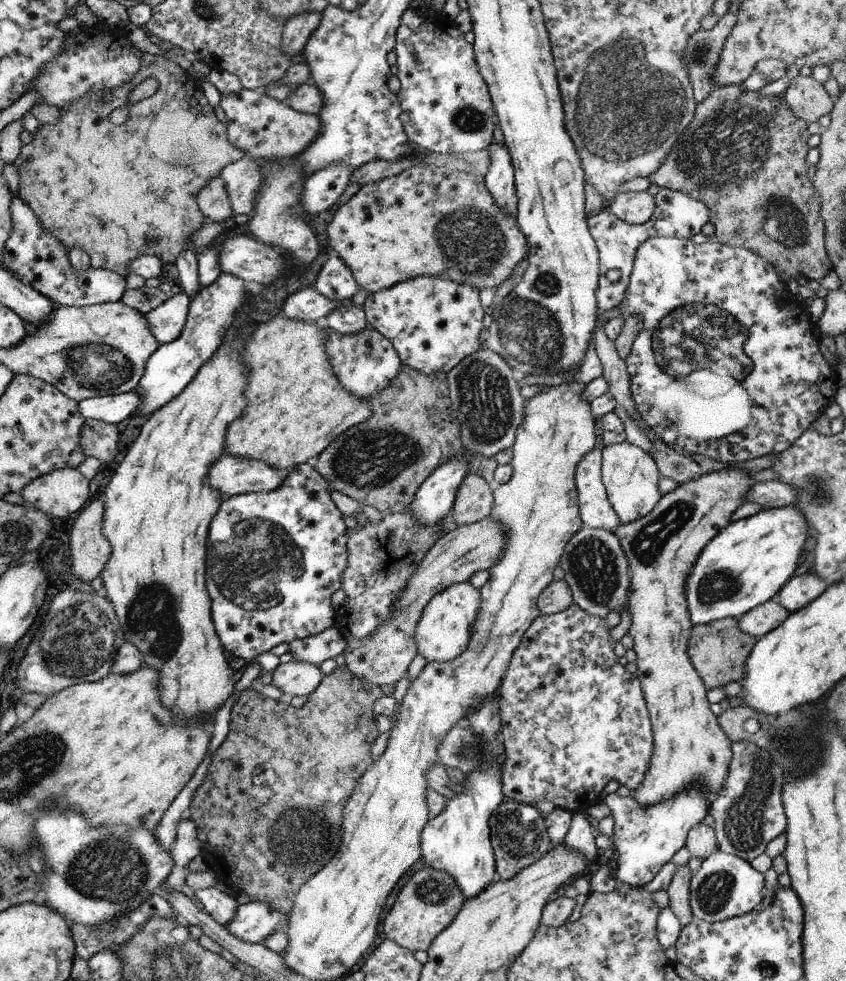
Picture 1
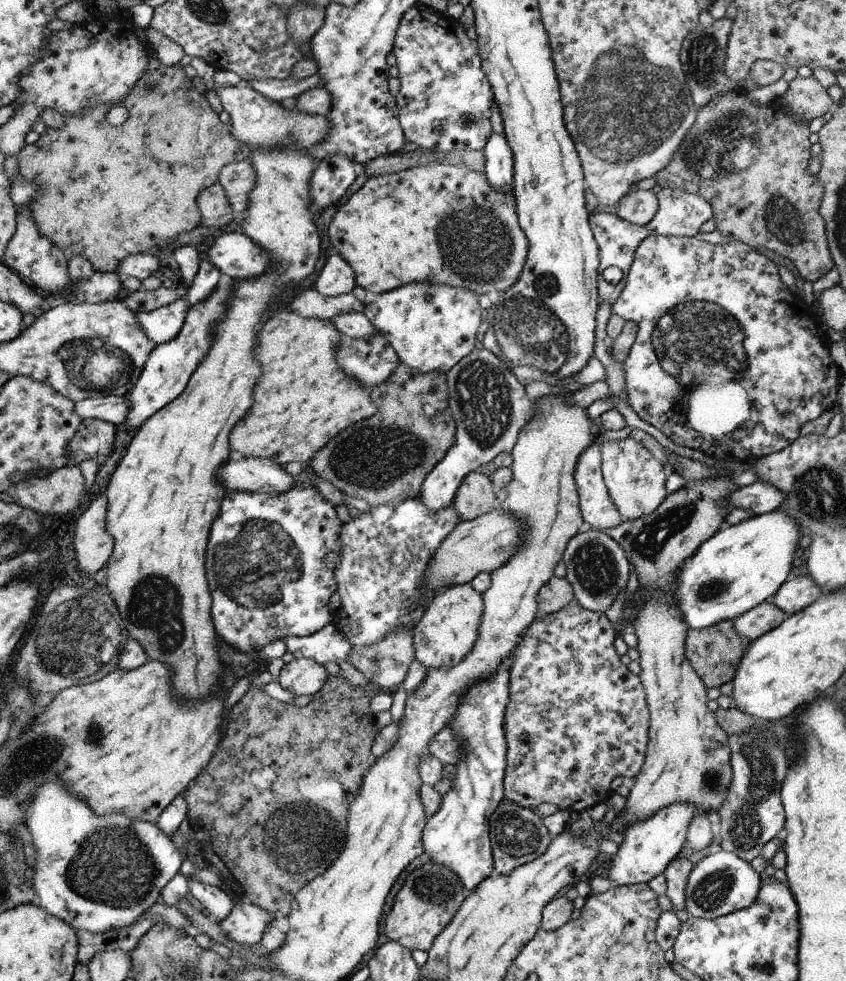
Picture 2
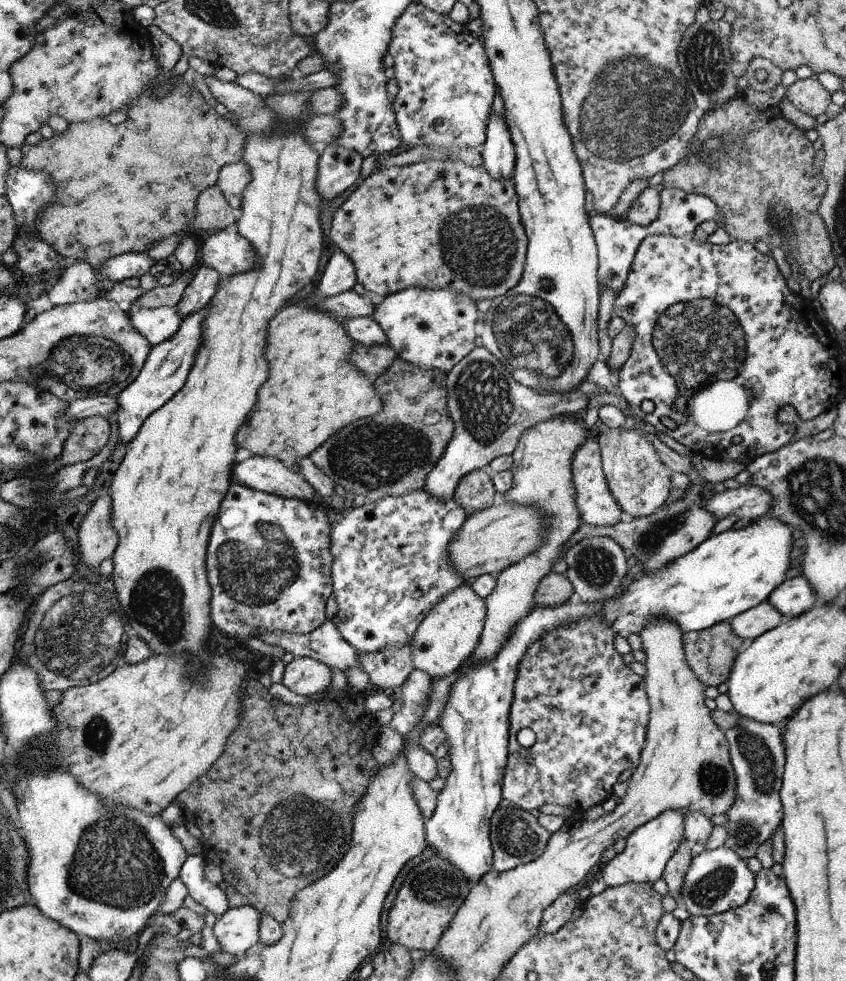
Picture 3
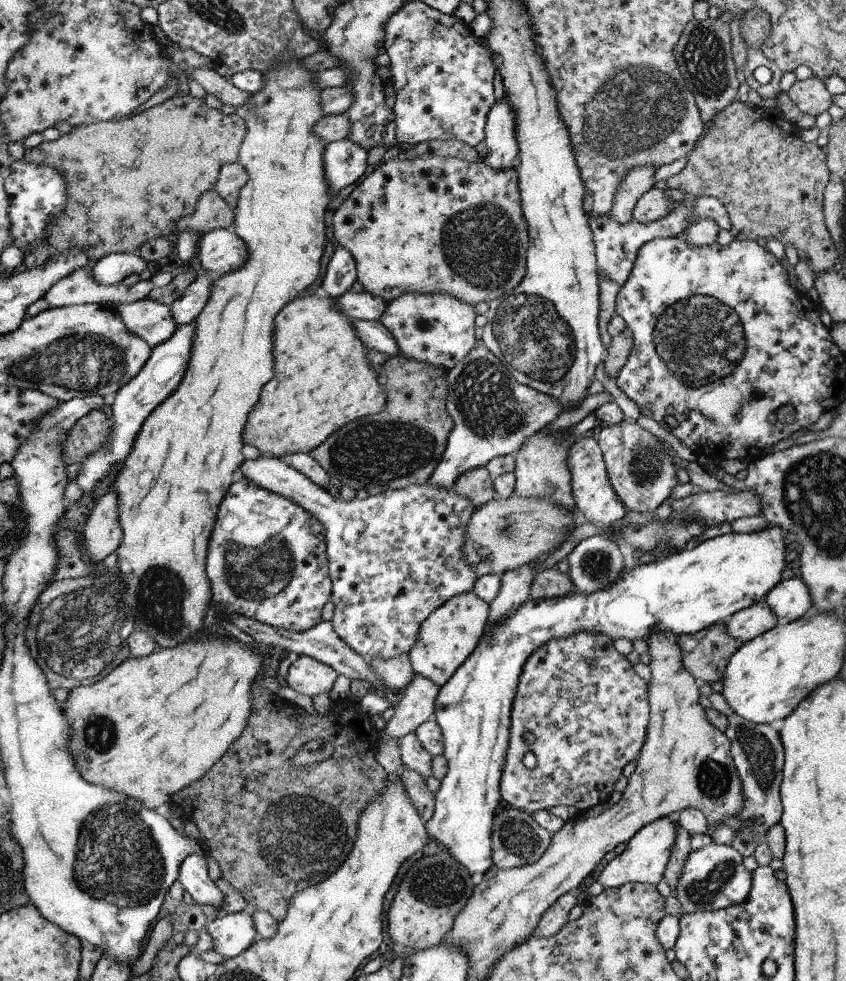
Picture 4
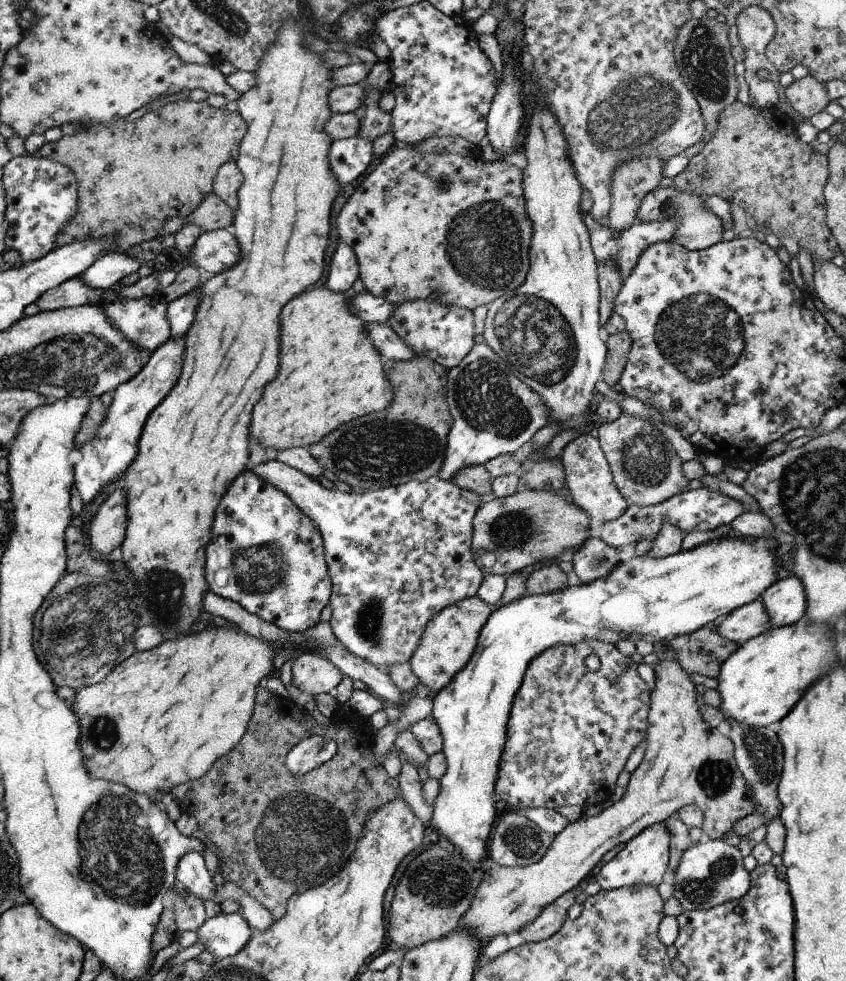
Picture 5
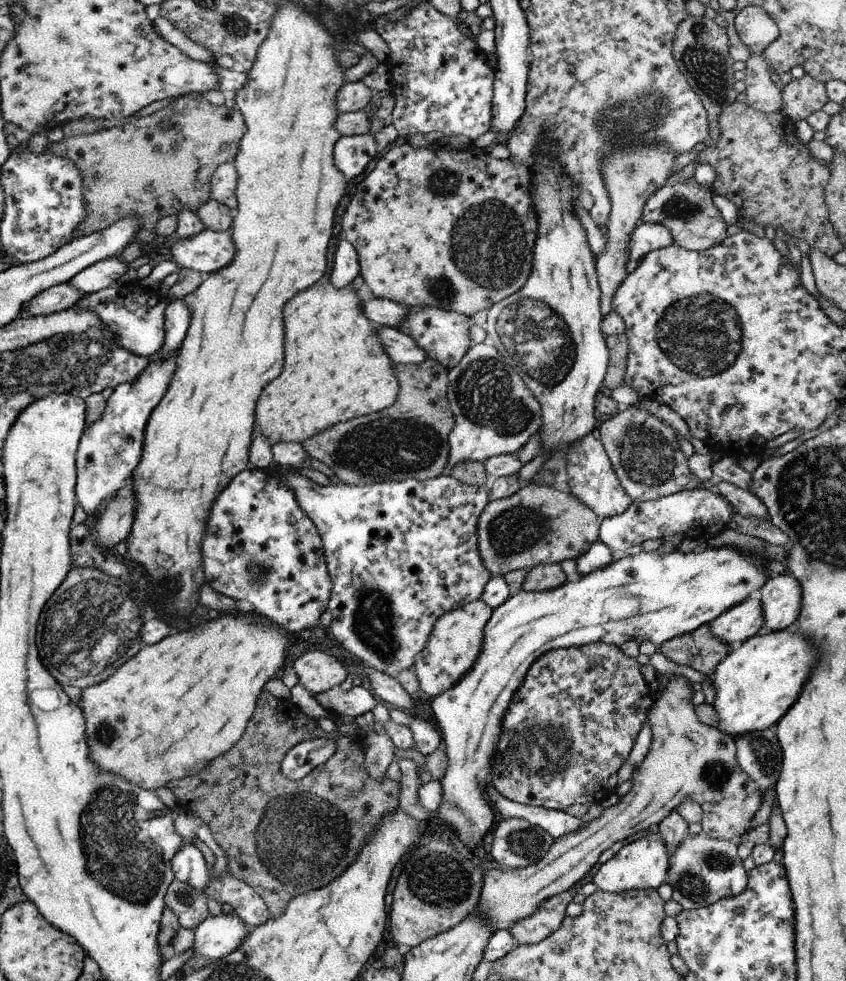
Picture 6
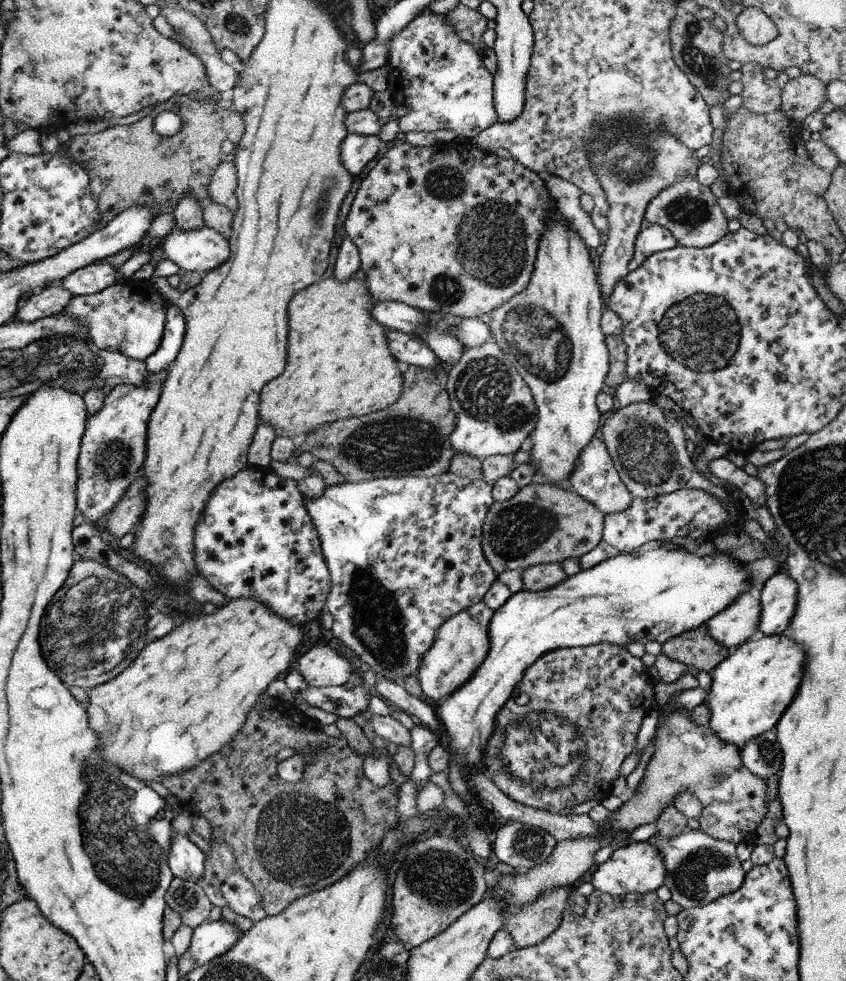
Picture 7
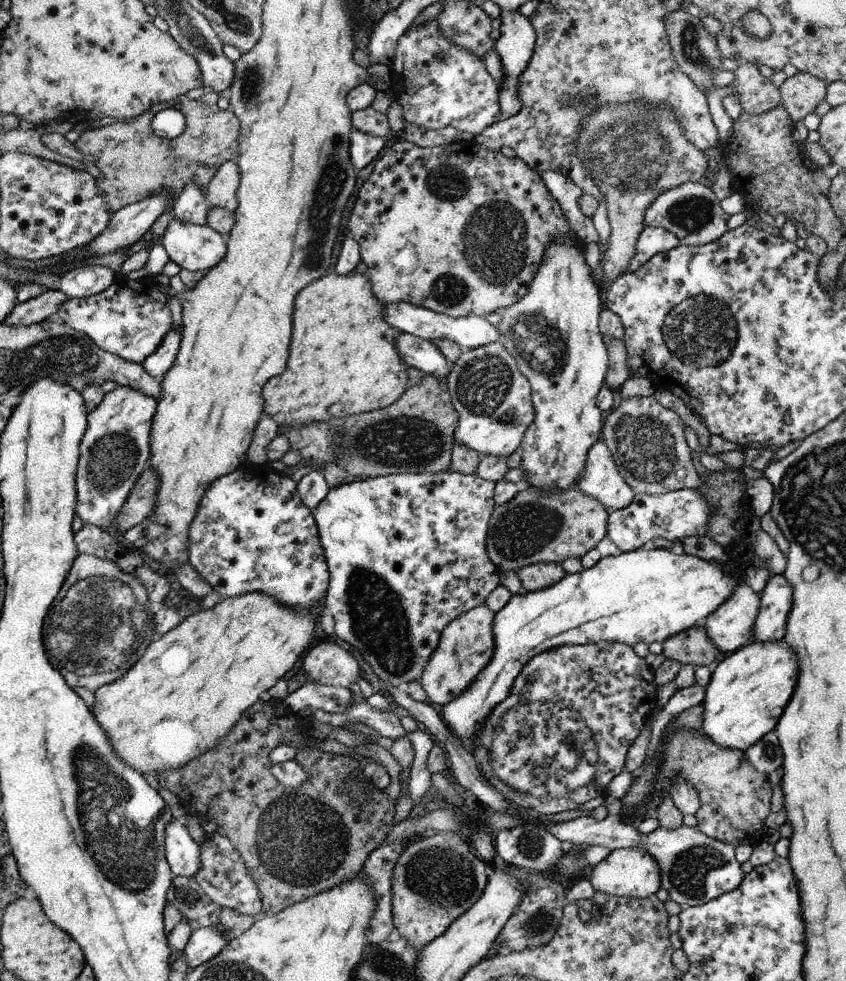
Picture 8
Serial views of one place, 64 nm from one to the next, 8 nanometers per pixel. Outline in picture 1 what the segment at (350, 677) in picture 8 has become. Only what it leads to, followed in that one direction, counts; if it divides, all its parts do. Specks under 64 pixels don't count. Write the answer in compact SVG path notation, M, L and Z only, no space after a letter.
M289 661L280 663L272 673L272 686L285 696L308 696L314 693L325 674L319 666L309 662Z

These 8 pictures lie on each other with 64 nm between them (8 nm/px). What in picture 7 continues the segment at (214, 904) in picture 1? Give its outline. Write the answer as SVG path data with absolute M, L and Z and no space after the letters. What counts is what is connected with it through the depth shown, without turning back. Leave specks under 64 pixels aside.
M178 832L172 834L169 863L178 878L197 883L204 876L206 862L205 854L188 837Z

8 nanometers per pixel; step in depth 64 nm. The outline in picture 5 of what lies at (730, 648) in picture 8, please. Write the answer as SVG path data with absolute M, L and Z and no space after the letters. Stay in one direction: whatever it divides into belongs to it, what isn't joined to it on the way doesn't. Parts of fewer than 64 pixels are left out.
M758 599L742 608L736 608L728 616L717 621L715 626L716 632L722 638L741 645L759 634L768 632L772 624L762 600Z

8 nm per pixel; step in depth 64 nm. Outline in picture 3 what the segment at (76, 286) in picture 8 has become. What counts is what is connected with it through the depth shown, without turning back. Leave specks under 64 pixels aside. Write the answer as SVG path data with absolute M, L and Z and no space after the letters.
M126 253L110 258L104 262L97 270L98 278L102 280L112 280L112 282L122 283L126 278L140 278L156 264L156 261L147 253Z

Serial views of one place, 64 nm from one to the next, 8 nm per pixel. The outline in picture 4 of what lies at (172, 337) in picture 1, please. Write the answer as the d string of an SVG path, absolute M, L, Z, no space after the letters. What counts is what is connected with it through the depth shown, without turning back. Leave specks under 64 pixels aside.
M142 299L138 302L116 307L116 314L124 320L124 326L146 340L149 346L162 345L178 332L175 316L171 308L154 300Z

